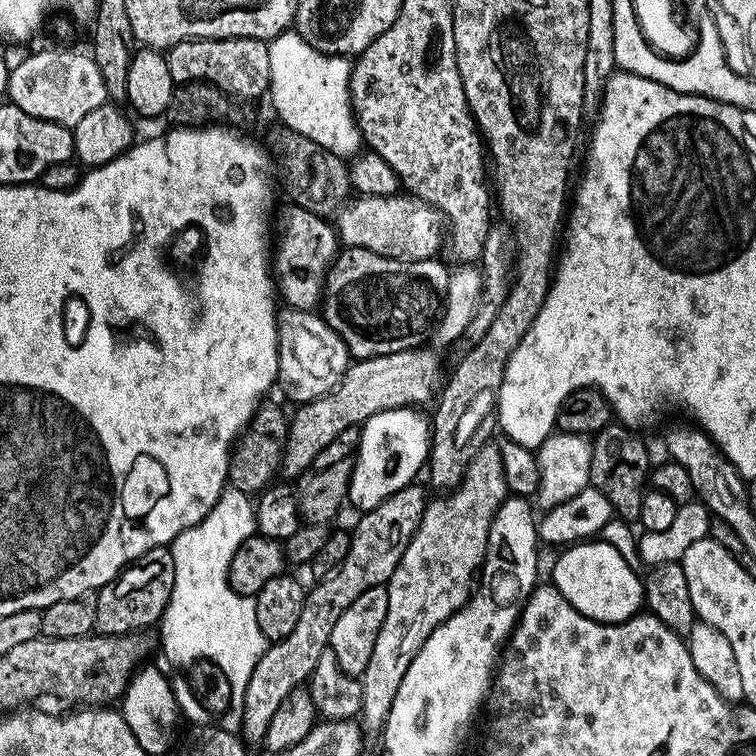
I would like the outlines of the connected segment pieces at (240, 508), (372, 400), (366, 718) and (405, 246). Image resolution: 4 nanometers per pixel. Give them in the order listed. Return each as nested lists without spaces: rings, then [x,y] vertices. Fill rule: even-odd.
[[[226,486],[220,491],[218,502],[194,526],[184,528],[172,541],[172,557],[174,558],[174,590],[170,594],[170,602],[158,621],[160,628],[160,644],[164,647],[164,656],[172,664],[191,666],[198,660],[208,660],[220,667],[224,679],[230,682],[233,697],[243,697],[246,682],[250,682],[250,674],[254,666],[258,666],[258,658],[262,658],[266,641],[262,630],[258,630],[256,617],[256,601],[250,596],[239,596],[228,584],[228,567],[230,558],[246,542],[246,538],[257,535],[256,509],[249,493]]]
[[[421,346],[349,363],[335,388],[309,404],[299,405],[297,412],[291,413],[288,441],[284,444],[283,475],[303,477],[312,468],[314,458],[318,458],[320,451],[334,442],[334,437],[342,434],[342,430],[363,426],[382,410],[411,408],[421,406],[428,399],[431,401],[442,380],[440,360],[435,354],[431,347]]]
[[[489,442],[474,454],[457,488],[425,503],[414,538],[410,538],[406,554],[402,554],[386,585],[386,618],[382,630],[378,630],[370,662],[366,662],[366,670],[358,678],[362,686],[359,719],[365,733],[379,733],[383,729],[394,694],[398,694],[398,686],[402,686],[402,677],[410,670],[414,654],[418,654],[432,631],[472,595],[478,569],[484,563],[490,522],[494,522],[498,506],[508,495],[499,443]]]
[[[411,194],[357,195],[336,213],[334,227],[341,245],[365,248],[379,256],[406,262],[433,259],[446,240],[446,224],[438,209]]]

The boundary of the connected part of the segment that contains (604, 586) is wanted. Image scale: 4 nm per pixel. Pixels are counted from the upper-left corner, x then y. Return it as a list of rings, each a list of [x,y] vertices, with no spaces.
[[[593,538],[587,542],[577,542],[565,547],[552,568],[551,583],[586,618],[600,624],[621,624],[637,615],[645,607],[644,581],[641,573],[632,569],[633,565],[613,544],[603,538]]]

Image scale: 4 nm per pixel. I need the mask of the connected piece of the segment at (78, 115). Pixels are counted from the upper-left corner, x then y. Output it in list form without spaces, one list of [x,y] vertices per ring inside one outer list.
[[[44,48],[17,64],[15,61],[11,70],[7,99],[16,104],[18,110],[34,114],[34,118],[71,126],[82,122],[84,115],[90,114],[90,110],[95,110],[108,100],[106,82],[102,82],[102,74],[87,51]]]

